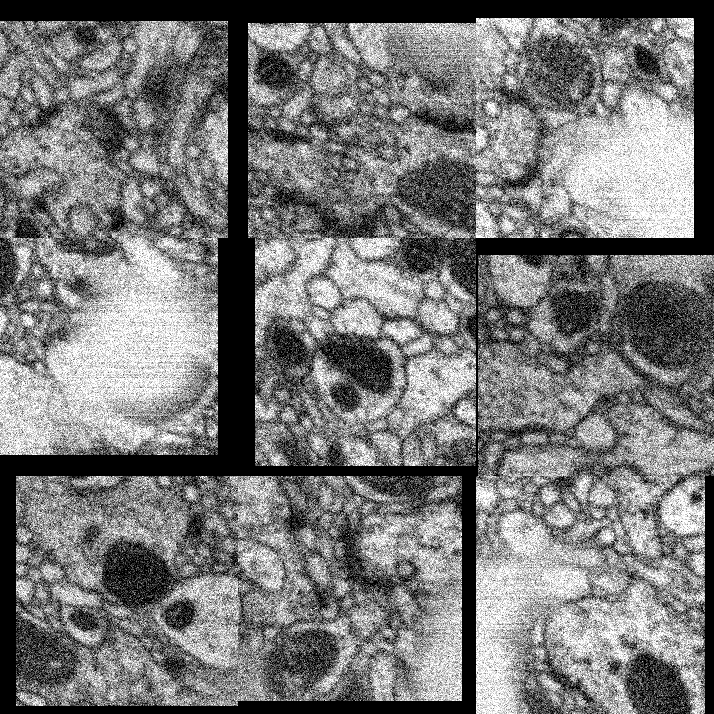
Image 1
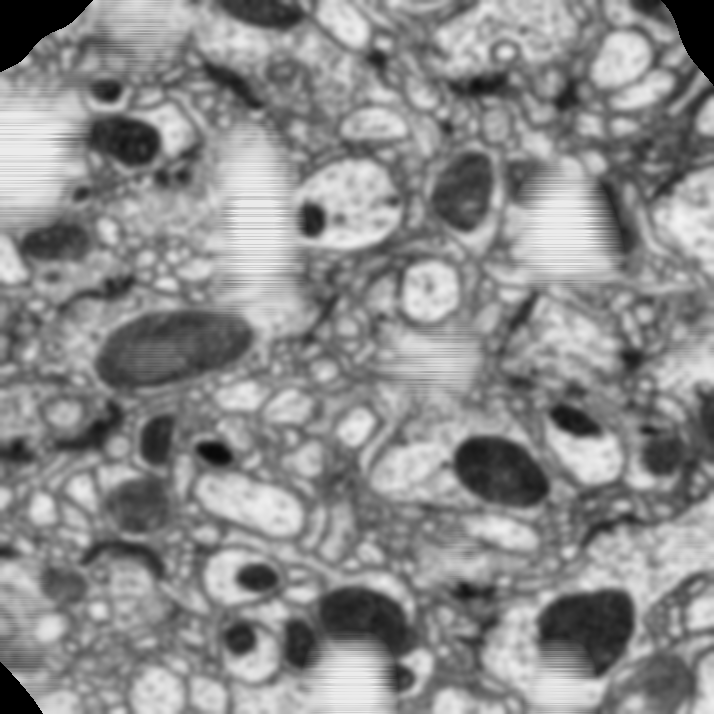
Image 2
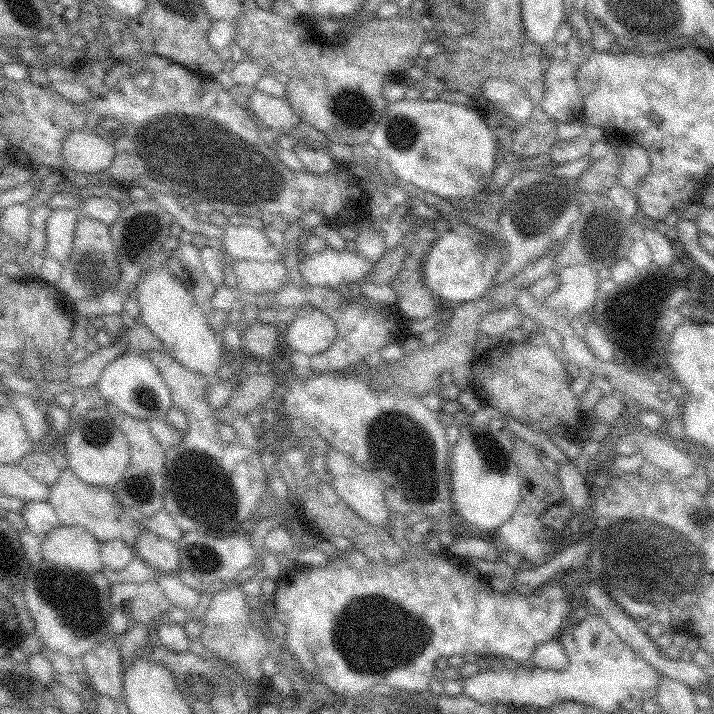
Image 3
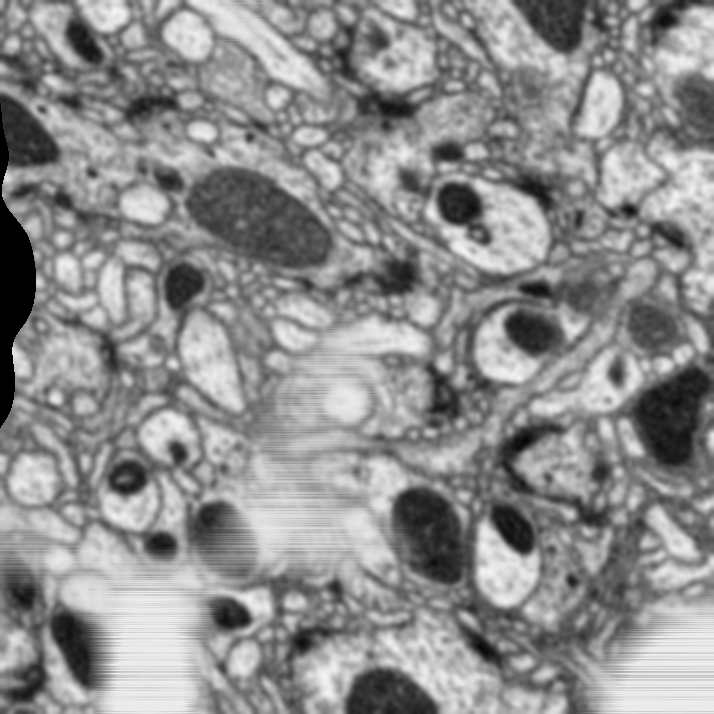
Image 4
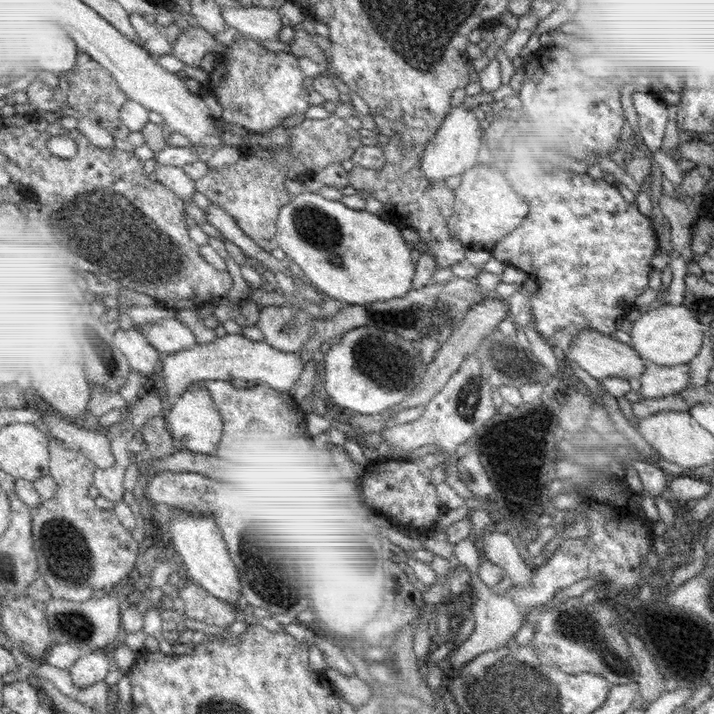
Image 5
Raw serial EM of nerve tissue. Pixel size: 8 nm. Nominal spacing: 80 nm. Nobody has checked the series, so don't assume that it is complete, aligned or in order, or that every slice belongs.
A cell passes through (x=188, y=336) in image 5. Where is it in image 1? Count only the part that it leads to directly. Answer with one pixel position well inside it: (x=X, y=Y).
(x=484, y=495)

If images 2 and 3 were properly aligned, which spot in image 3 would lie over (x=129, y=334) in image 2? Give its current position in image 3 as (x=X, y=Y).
(x=187, y=125)

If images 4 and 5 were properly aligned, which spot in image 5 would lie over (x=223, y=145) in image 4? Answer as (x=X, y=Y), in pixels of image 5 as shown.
(x=85, y=162)

